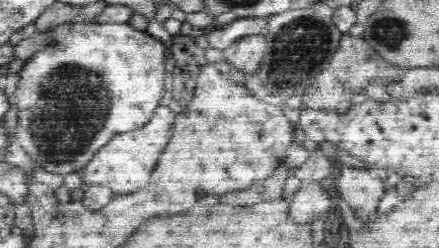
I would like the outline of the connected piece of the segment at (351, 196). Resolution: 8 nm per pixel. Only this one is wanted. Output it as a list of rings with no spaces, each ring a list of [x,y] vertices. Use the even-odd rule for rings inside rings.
[[[343,165],[337,179],[339,193],[354,211],[368,218],[380,208],[385,196],[387,182],[378,176],[377,170],[370,168],[350,168]]]

